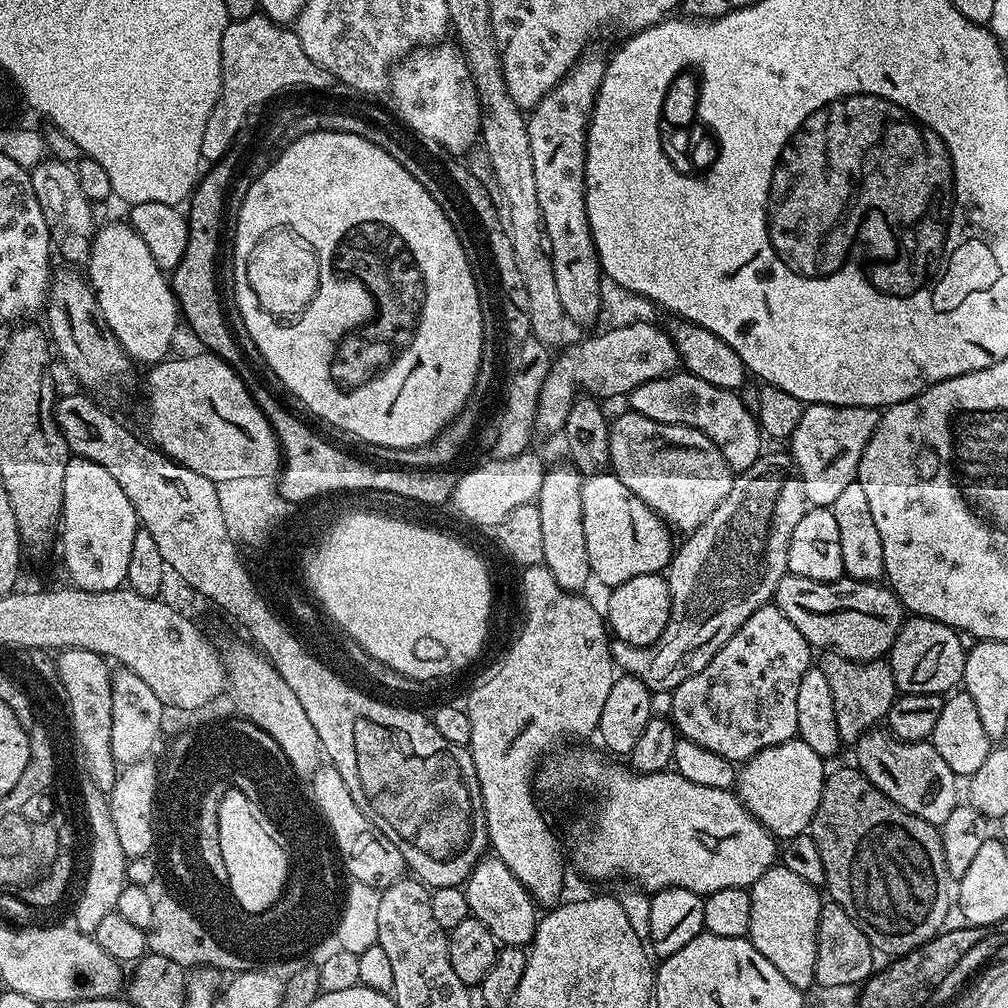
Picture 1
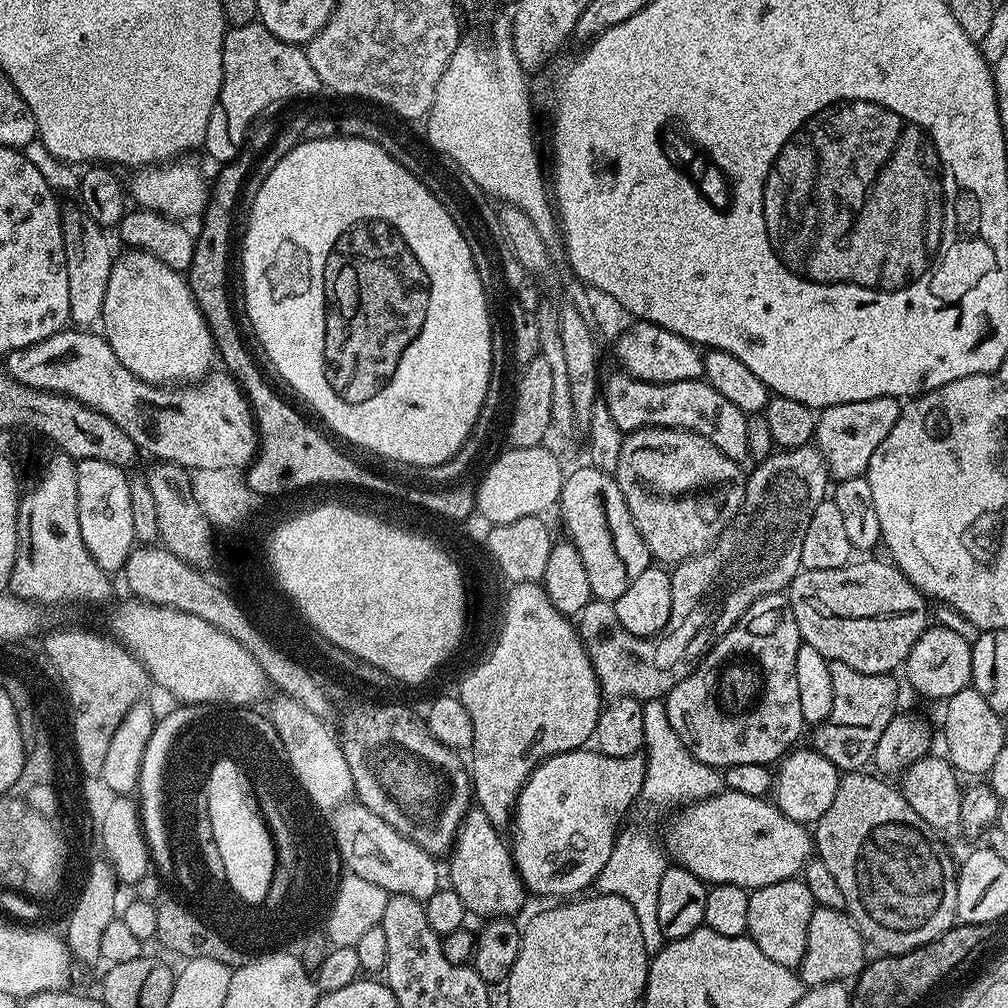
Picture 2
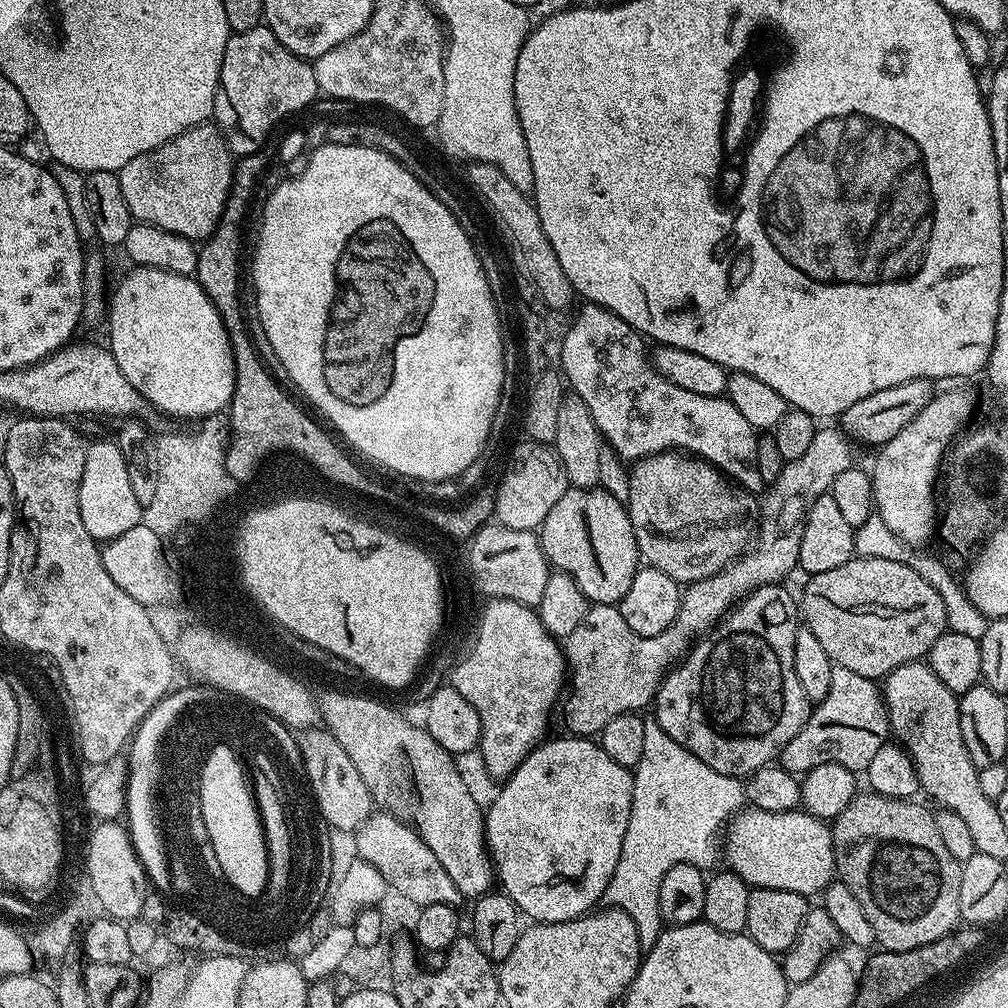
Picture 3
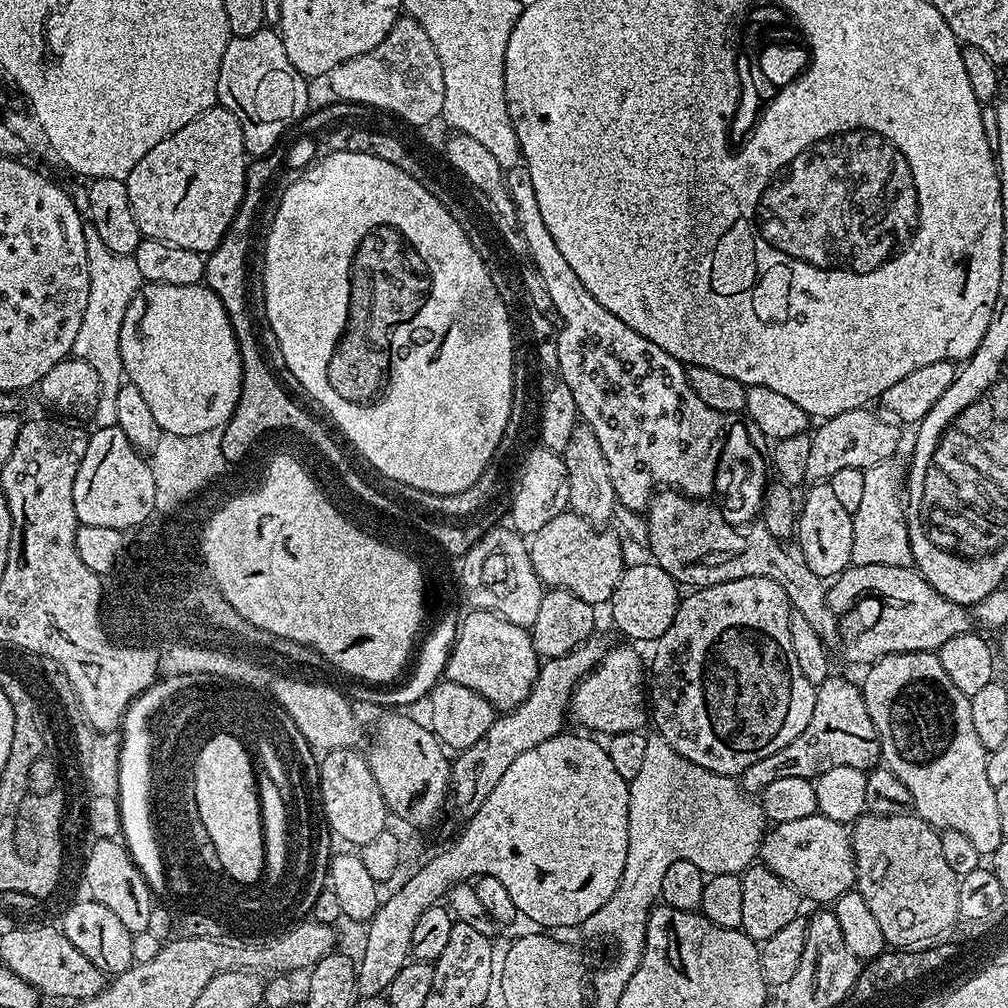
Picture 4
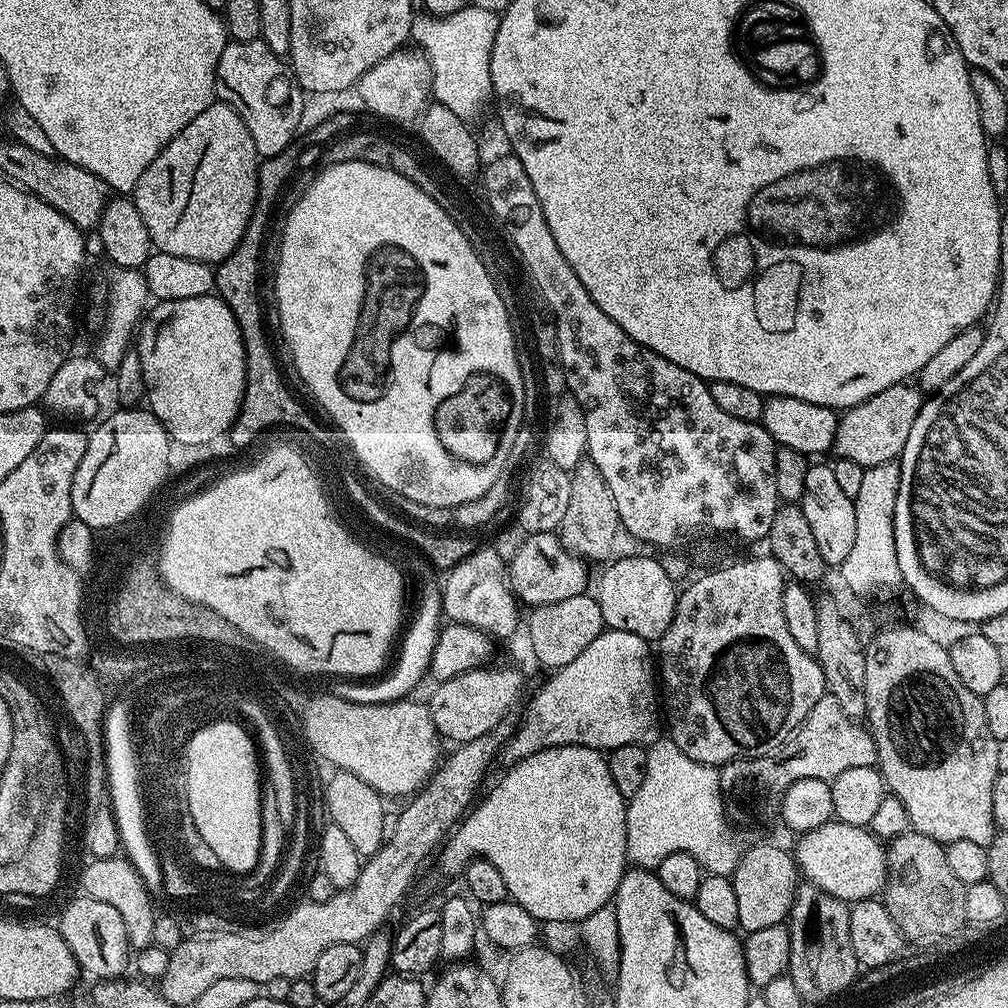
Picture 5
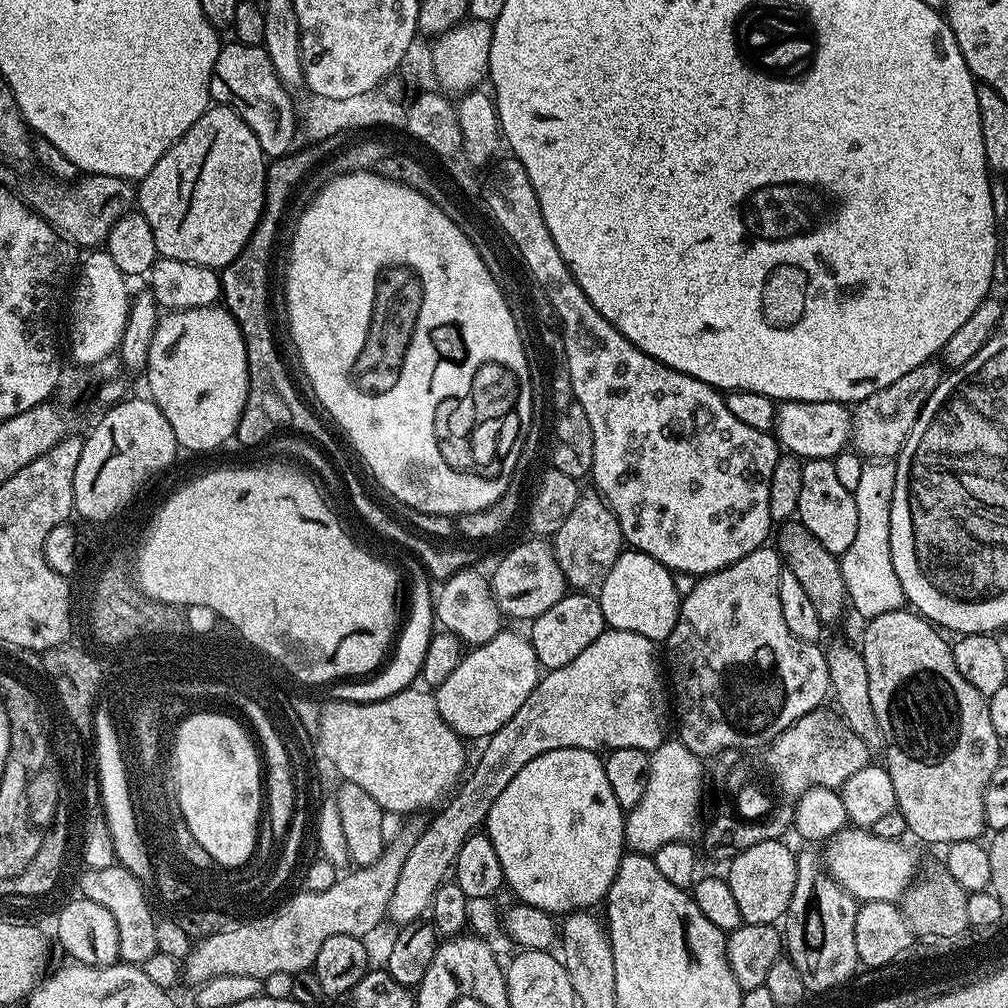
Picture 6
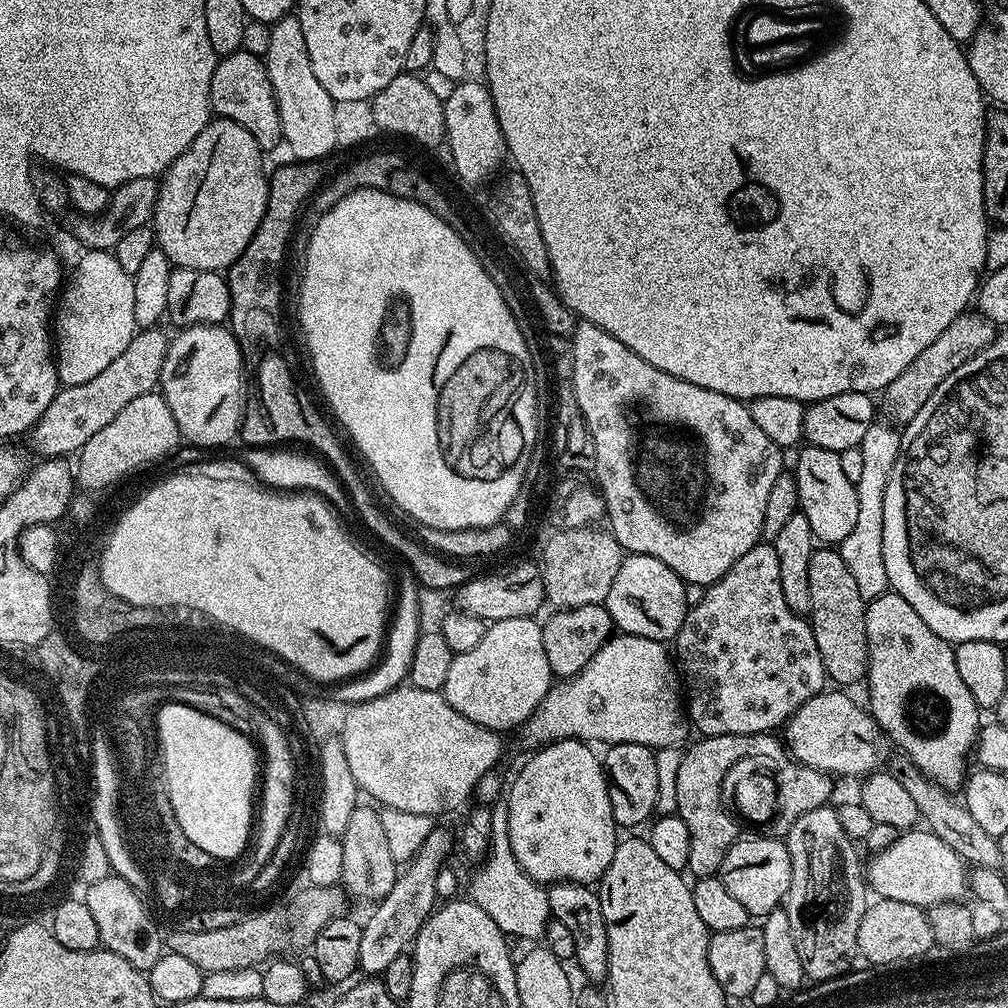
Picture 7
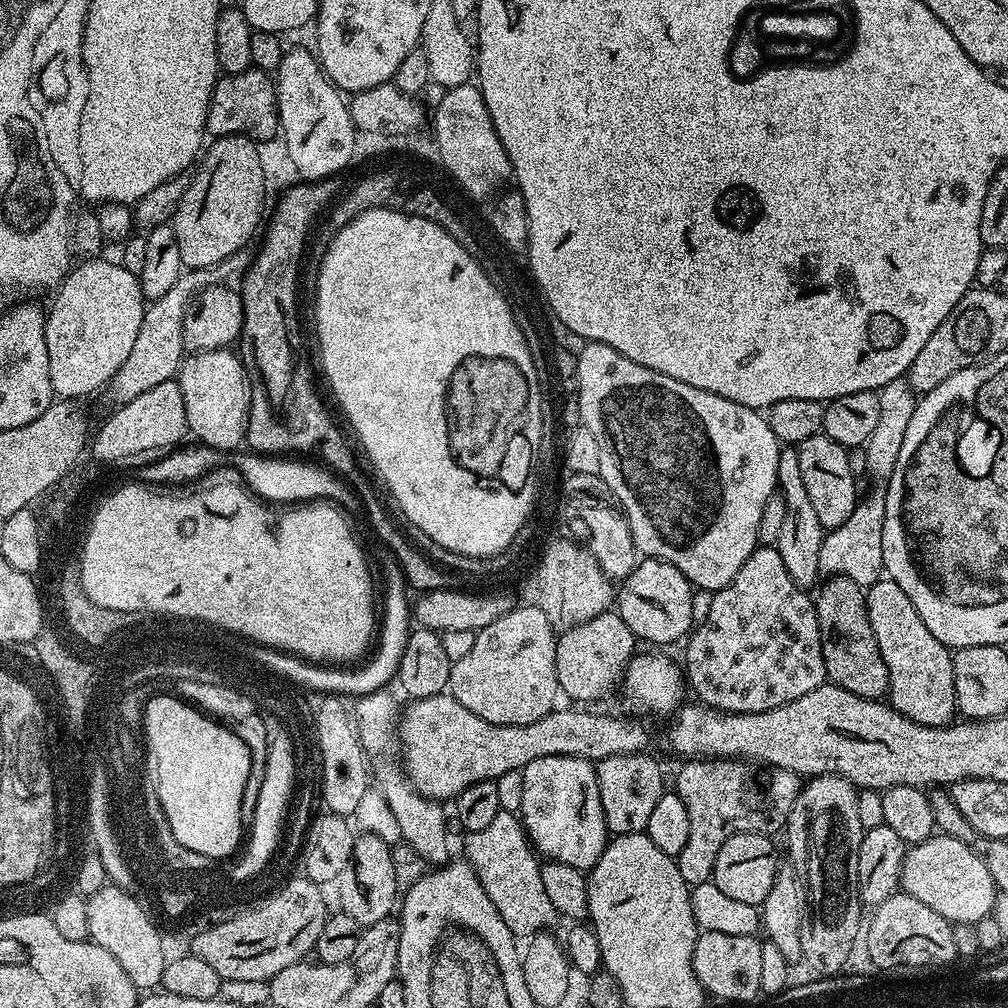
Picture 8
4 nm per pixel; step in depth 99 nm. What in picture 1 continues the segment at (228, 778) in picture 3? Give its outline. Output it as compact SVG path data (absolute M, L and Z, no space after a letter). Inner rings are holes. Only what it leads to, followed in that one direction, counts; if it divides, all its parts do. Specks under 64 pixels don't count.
M238 790L226 797L218 806L218 812L222 862L226 864L226 874L230 877L233 899L251 912L262 912L274 907L280 902L280 894L284 890L282 881L290 872L290 856L281 837L274 828L262 823L258 805Z

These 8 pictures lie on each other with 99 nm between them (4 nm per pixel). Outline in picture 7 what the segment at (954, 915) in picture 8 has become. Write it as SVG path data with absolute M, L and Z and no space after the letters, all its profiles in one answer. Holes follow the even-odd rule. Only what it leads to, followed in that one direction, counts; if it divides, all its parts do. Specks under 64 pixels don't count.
M904 830L888 848L877 851L873 860L866 864L866 884L879 899L906 902L922 909L929 909L933 904L950 904L961 899L963 892L969 891L966 865L958 853L950 850L942 838L927 830Z

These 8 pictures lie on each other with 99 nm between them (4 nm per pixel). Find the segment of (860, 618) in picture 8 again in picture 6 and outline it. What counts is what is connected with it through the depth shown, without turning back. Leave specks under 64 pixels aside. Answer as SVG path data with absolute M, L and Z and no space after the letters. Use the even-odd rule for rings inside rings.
M784 522L779 525L780 544L778 551L784 561L785 567L791 569L794 578L806 589L806 595L810 597L810 603L814 605L814 611L817 612L821 625L828 626L835 620L840 620L844 616L844 608L849 607L848 591L846 582L842 578L840 561L837 556L830 554L810 530L799 522Z

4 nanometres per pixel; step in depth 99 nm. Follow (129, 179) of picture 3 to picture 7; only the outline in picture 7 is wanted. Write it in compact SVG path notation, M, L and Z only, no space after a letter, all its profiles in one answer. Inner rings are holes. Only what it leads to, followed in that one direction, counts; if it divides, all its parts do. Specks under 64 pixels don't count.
M212 118L209 119L208 125L202 130L202 134L198 134L198 138L194 138L194 142L190 142L190 146L186 151L172 165L163 169L162 175L158 180L160 189L158 190L156 209L152 215L150 227L154 233L155 247L161 248L164 251L166 258L173 266L189 268L190 270L210 270L211 272L223 273L240 257L242 250L246 250L250 238L254 238L254 230L258 230L258 222L262 222L262 214L266 214L269 173L266 171L266 168L264 172L264 156L265 153L258 146L254 134L250 134L250 130L246 130L246 126L238 126L238 122L233 120Z

